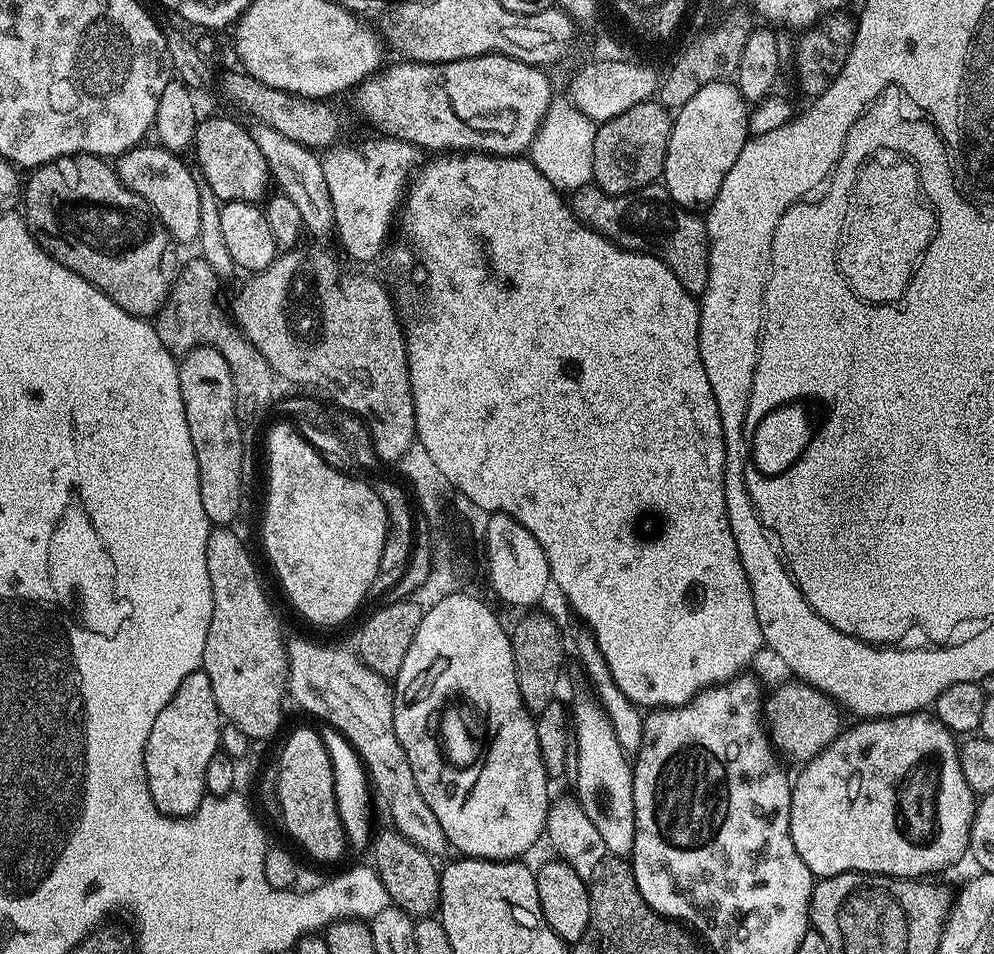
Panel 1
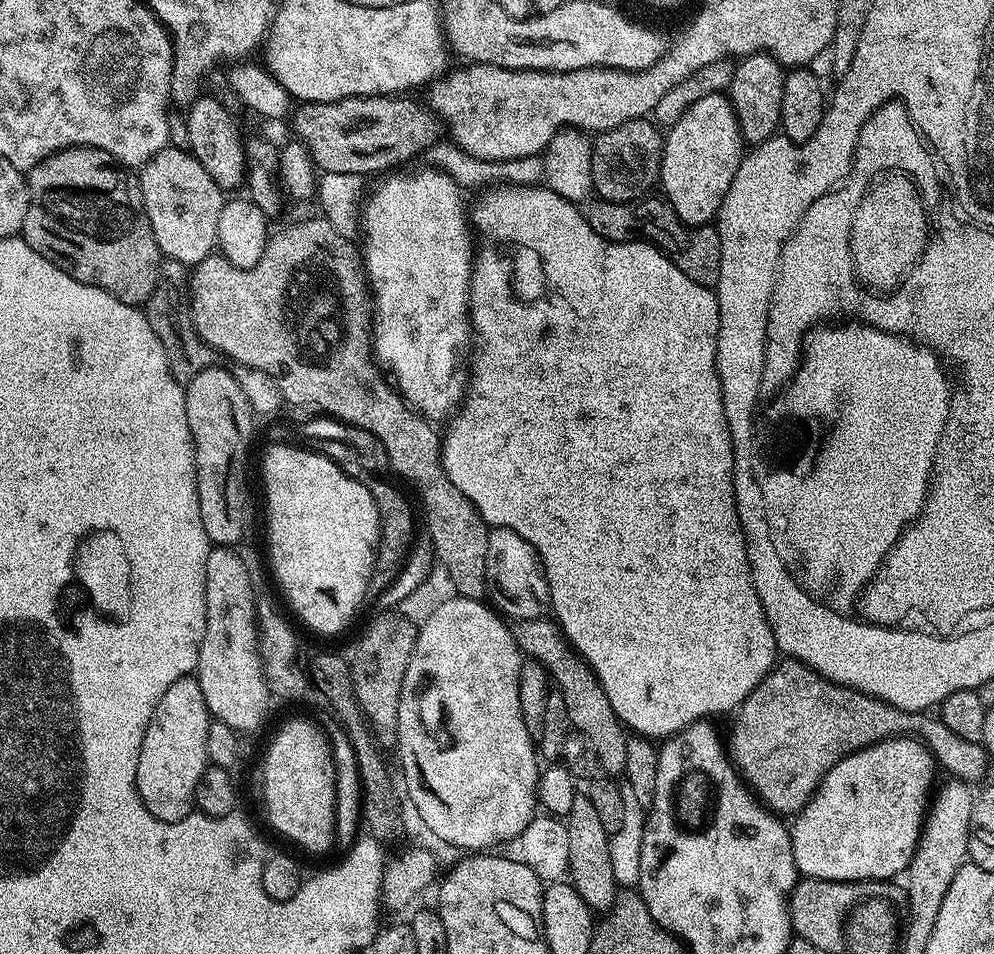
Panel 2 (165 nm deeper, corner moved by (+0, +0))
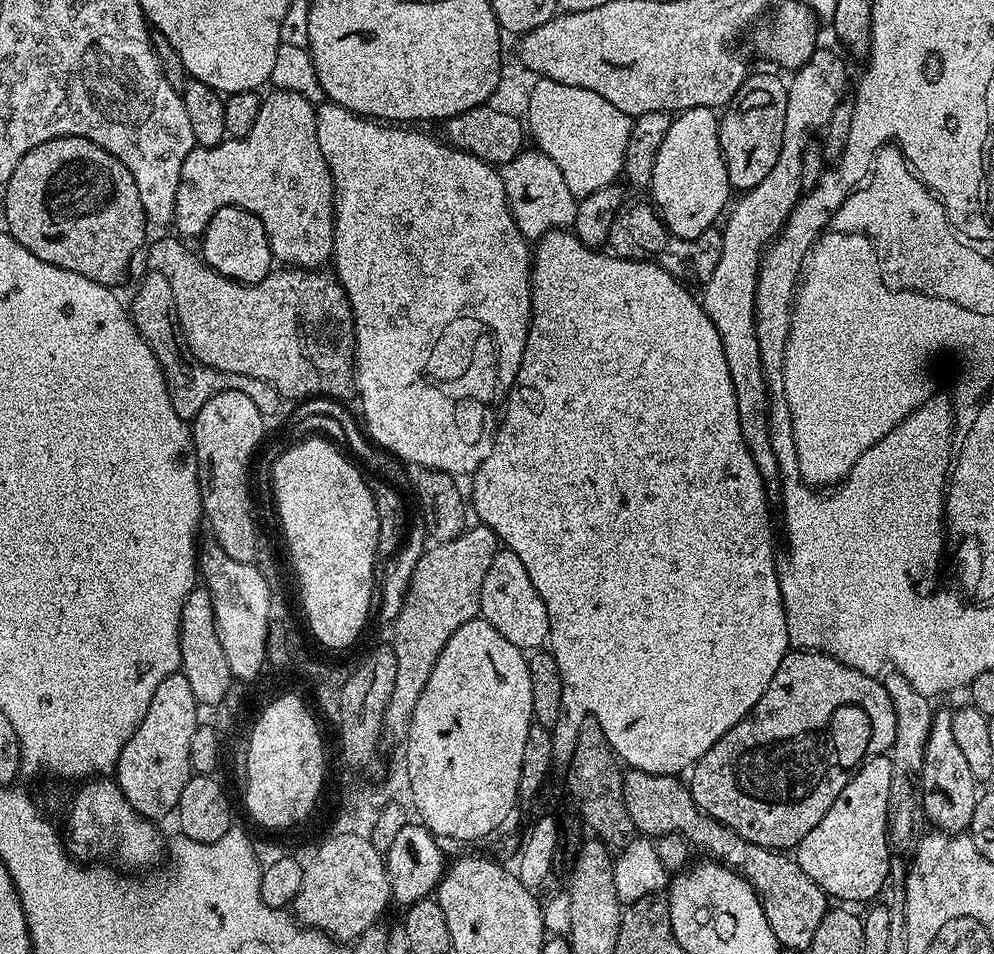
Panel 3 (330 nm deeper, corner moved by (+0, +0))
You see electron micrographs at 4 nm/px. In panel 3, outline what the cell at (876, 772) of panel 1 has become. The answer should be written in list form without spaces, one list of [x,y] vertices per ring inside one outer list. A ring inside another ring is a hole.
[[[876,755],[865,760],[852,773],[842,794],[834,798],[834,806],[826,810],[826,818],[822,818],[822,822],[818,822],[818,826],[814,826],[814,830],[810,830],[810,834],[806,834],[806,838],[802,838],[802,842],[794,849],[794,859],[802,866],[802,870],[806,870],[809,878],[818,882],[820,889],[829,897],[837,896],[840,902],[875,901],[890,871],[887,798],[890,797],[891,762],[887,755]]]

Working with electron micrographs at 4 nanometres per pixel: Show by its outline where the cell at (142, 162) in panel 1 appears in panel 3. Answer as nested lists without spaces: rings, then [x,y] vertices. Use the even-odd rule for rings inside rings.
[[[272,90],[260,101],[260,113],[254,118],[246,138],[226,138],[215,148],[194,147],[182,162],[172,224],[181,237],[203,237],[214,214],[223,208],[244,208],[262,222],[273,257],[281,265],[293,268],[320,268],[332,260],[334,242],[334,197],[332,175],[322,150],[318,150],[316,109],[312,100],[300,93]]]

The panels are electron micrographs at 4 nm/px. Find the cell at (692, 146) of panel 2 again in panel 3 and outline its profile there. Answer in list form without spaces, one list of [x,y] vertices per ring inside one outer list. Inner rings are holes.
[[[688,108],[685,112],[673,115],[670,130],[666,130],[666,138],[662,138],[662,147],[658,149],[658,158],[654,162],[651,192],[651,203],[659,212],[660,219],[667,226],[669,233],[675,238],[698,238],[698,234],[713,227],[725,215],[730,204],[730,185],[726,174],[726,162],[720,149],[720,121],[713,109]]]

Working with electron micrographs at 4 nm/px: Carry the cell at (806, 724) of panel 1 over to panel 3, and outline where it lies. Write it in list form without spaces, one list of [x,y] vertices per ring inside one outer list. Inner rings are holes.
[[[789,650],[782,658],[782,662],[778,662],[778,670],[774,673],[774,678],[770,678],[770,686],[766,686],[766,694],[762,694],[762,698],[758,698],[758,702],[748,711],[748,715],[744,719],[739,720],[730,730],[726,730],[726,734],[722,734],[722,738],[718,738],[718,742],[714,742],[714,746],[710,746],[710,750],[706,750],[706,754],[702,754],[700,761],[692,765],[690,769],[692,797],[696,805],[707,816],[725,824],[748,843],[773,850],[792,850],[802,842],[802,838],[806,838],[806,834],[810,834],[810,830],[814,830],[814,826],[818,826],[818,822],[822,822],[822,818],[826,818],[826,810],[830,810],[830,806],[834,806],[834,798],[838,798],[838,794],[842,794],[852,773],[865,760],[869,759],[870,753],[873,751],[871,748],[877,744],[880,747],[877,749],[888,750],[894,740],[894,703],[877,677],[866,674],[862,670],[854,670],[854,666],[846,666],[835,660],[833,656],[827,656],[825,652]]]

